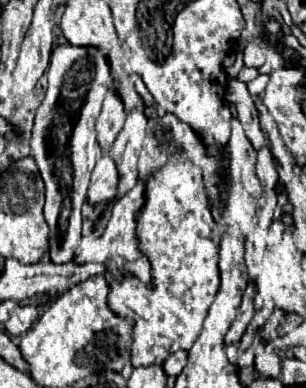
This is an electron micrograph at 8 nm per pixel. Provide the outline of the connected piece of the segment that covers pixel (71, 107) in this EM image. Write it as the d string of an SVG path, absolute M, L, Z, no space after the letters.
M61 44L61 46L55 46L55 52L51 54L45 78L47 78L47 86L43 92L43 100L35 110L29 146L31 146L31 156L45 182L43 220L49 226L47 256L53 264L67 264L73 260L75 250L81 242L81 208L85 204L85 194L89 188L89 174L97 162L97 156L101 156L101 148L97 146L97 136L95 136L95 122L101 114L103 96L113 86L113 74L109 74L109 66L99 50L93 50L91 46L81 48L81 46Z

